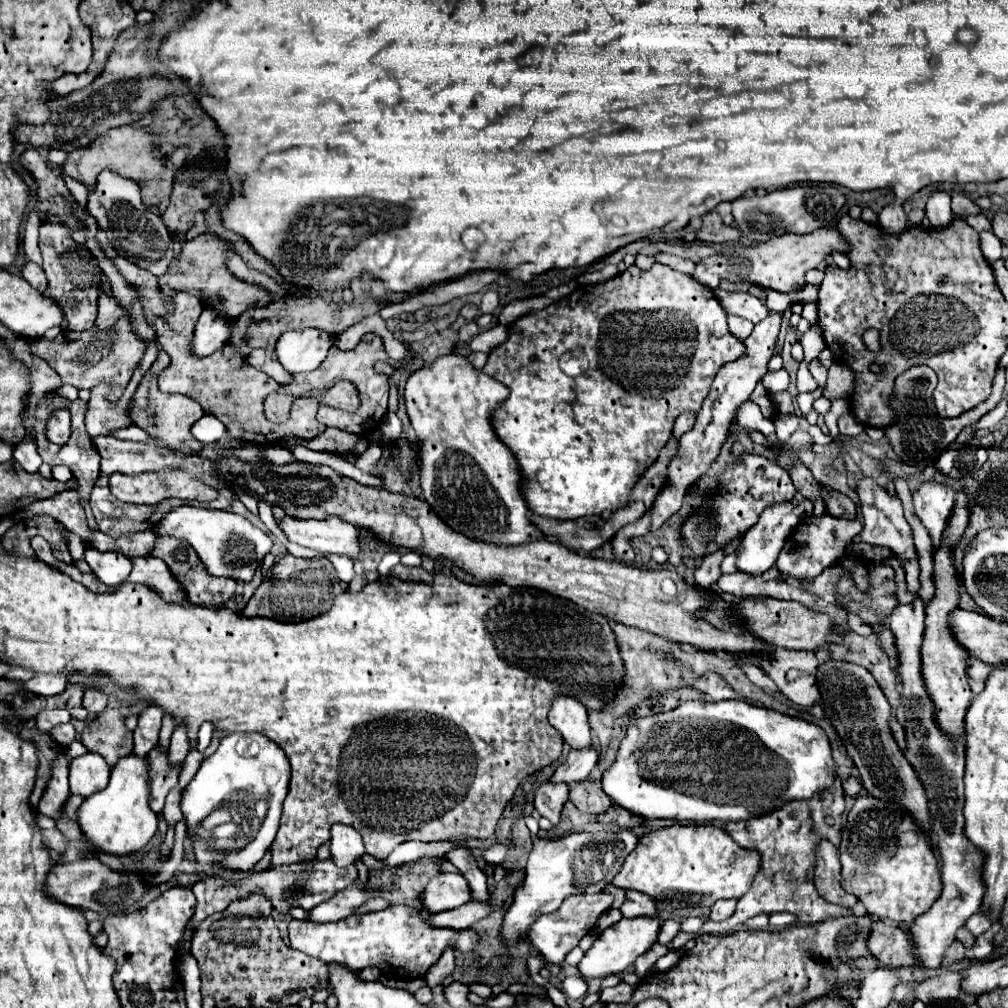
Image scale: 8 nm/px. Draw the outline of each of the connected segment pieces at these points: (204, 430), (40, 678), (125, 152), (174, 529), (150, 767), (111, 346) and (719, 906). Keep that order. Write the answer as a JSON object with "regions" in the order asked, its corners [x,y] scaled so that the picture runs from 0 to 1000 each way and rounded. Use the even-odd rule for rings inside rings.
{"regions":[[[[203,411],[197,419],[191,421],[189,425],[191,433],[201,438],[201,440],[209,440],[209,438],[215,438],[221,431],[223,431],[223,423],[219,417],[215,417],[213,413],[209,411]]],[[[35,669],[31,675],[27,675],[21,685],[31,687],[35,690],[55,690],[64,685],[66,671],[51,671],[51,669]]],[[[122,125],[122,127],[112,127],[106,131],[106,135],[96,135],[94,139],[88,141],[84,147],[76,147],[68,151],[68,157],[61,163],[59,171],[61,175],[70,175],[72,179],[78,179],[90,188],[96,181],[96,173],[102,169],[110,169],[122,177],[134,179],[140,187],[140,198],[142,202],[152,208],[154,212],[162,212],[164,206],[168,204],[168,194],[172,188],[172,169],[166,165],[164,157],[154,157],[154,147],[150,143],[150,133],[146,133],[140,127],[132,125]]],[[[178,502],[172,504],[170,508],[166,508],[158,520],[152,524],[152,528],[156,532],[172,532],[178,536],[186,536],[188,542],[195,548],[197,556],[201,558],[203,565],[209,571],[237,573],[241,577],[247,577],[251,567],[253,567],[253,560],[245,560],[239,563],[231,563],[229,560],[221,558],[221,548],[227,544],[227,538],[233,536],[235,532],[245,534],[247,538],[253,540],[255,546],[255,554],[261,554],[267,546],[269,546],[269,534],[257,526],[255,522],[251,522],[245,514],[231,510],[231,508],[223,508],[223,506],[205,506],[205,504],[193,504],[193,502]]],[[[156,742],[148,746],[146,750],[146,766],[148,766],[148,800],[152,806],[162,804],[164,790],[168,784],[176,778],[178,772],[178,762],[170,762],[166,756],[166,748],[158,746]]],[[[100,292],[100,310],[94,317],[92,327],[61,329],[61,333],[53,337],[47,335],[31,337],[31,351],[43,355],[61,373],[63,381],[70,381],[78,387],[82,385],[90,387],[92,383],[104,379],[108,381],[108,391],[106,391],[108,399],[116,399],[122,393],[124,383],[134,363],[138,361],[142,349],[144,349],[144,339],[130,329],[128,313],[120,306],[116,306],[114,296],[104,292]]],[[[713,893],[713,895],[709,895],[707,901],[705,901],[703,911],[705,913],[721,913],[723,909],[727,909],[729,897],[731,897],[731,893]]]]}

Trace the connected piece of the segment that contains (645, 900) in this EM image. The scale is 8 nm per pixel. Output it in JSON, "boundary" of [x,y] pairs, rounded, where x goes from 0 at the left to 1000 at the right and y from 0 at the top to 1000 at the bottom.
{"boundary":[[[622,883],[620,885],[620,895],[616,897],[614,905],[620,911],[632,911],[632,909],[652,909],[650,897],[644,889],[638,889],[638,885]]]}

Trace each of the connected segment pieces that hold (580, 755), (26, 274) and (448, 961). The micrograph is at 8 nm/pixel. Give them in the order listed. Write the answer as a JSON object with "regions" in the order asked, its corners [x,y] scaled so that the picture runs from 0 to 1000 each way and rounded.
{"regions":[[[[590,740],[576,742],[576,744],[566,742],[563,754],[547,770],[547,776],[561,776],[561,778],[578,776],[588,764],[588,760],[592,758],[592,752],[594,752],[594,746]]],[[[27,260],[21,268],[23,276],[33,284],[37,286],[39,290],[45,290],[47,288],[47,276],[45,276],[45,270],[41,268],[41,264],[37,264],[35,260]]],[[[441,940],[441,944],[439,944],[439,948],[438,948],[438,952],[422,966],[422,970],[424,970],[424,976],[430,980],[430,978],[434,978],[443,966],[447,966],[449,964],[449,958],[451,958],[451,950],[449,950],[449,942],[447,940]]]]}

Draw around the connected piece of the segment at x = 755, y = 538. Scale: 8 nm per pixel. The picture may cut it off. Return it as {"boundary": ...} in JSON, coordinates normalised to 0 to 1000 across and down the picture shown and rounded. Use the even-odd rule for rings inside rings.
{"boundary":[[[795,490],[789,492],[789,496],[785,496],[785,500],[769,500],[769,504],[761,504],[761,508],[757,508],[757,512],[753,512],[753,518],[749,520],[749,524],[745,524],[745,528],[741,528],[731,544],[731,565],[743,569],[743,571],[755,571],[757,567],[761,567],[777,540],[781,534],[781,528],[785,528],[785,524],[791,522],[791,518],[803,514],[807,510],[807,500],[803,496],[799,496]]]}

